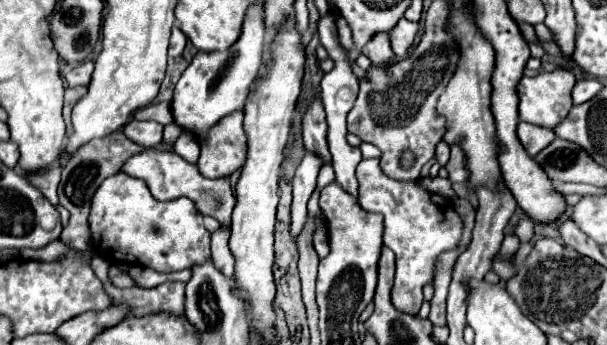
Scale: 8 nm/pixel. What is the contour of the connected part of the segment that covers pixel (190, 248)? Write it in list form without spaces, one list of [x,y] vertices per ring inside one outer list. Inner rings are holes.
[[[118,172],[106,178],[98,186],[96,194],[92,196],[88,222],[90,222],[94,250],[100,254],[106,254],[110,260],[120,262],[120,264],[148,266],[158,272],[178,272],[178,270],[190,268],[192,264],[202,264],[210,256],[210,232],[204,228],[202,214],[198,212],[192,200],[182,196],[172,202],[156,202],[148,186],[144,184],[144,180],[132,178],[124,172]]]

